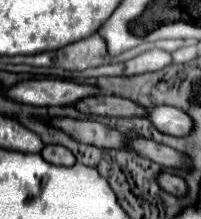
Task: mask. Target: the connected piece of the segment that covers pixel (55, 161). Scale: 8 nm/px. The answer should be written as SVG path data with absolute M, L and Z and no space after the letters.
M46 145L42 151L42 157L52 163L52 165L64 165L64 167L72 167L76 163L76 157L62 145Z

